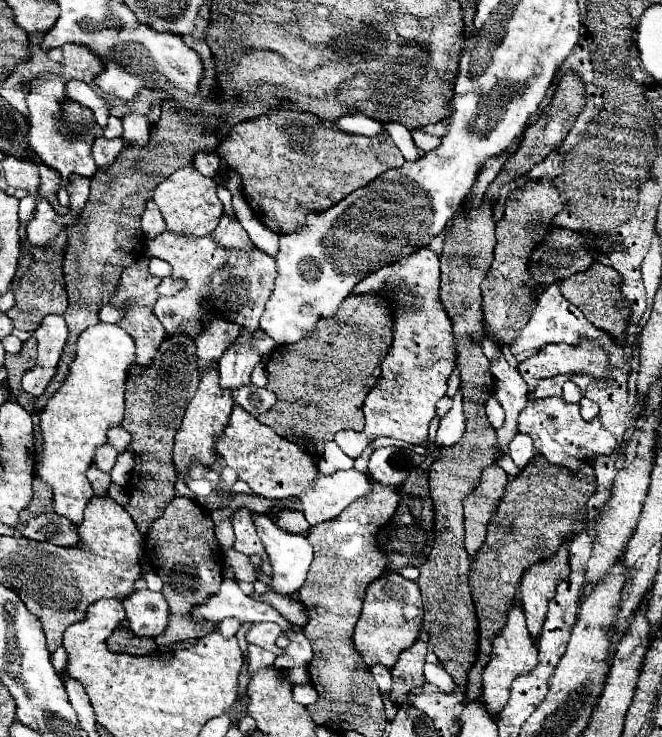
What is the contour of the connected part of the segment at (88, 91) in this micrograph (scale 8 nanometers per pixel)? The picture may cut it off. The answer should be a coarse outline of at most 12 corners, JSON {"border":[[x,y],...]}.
{"border":[[72,79],[66,95],[92,109],[98,125],[110,117],[106,101],[90,85]]}

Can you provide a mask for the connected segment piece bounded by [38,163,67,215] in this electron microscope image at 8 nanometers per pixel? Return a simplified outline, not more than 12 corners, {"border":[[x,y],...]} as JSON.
{"border":[[40,167],[42,185],[38,192],[51,202],[58,214],[67,208],[57,198],[62,177],[58,171]]}

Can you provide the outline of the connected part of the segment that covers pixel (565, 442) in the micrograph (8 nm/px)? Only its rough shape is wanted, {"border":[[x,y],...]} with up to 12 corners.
{"border":[[562,397],[530,399],[518,433],[552,465],[578,473],[612,455],[600,417]]}

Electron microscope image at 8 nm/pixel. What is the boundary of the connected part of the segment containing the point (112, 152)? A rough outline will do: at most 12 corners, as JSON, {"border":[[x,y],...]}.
{"border":[[96,138],[92,150],[98,168],[109,167],[124,143],[121,138]]}

